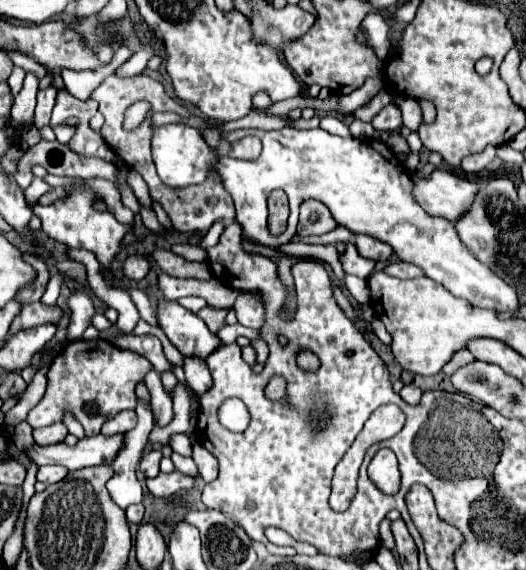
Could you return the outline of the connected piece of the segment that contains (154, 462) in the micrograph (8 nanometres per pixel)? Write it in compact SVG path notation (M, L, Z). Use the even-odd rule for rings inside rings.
M152 450L152 452L148 452L148 454L144 454L142 456L142 460L140 460L140 472L146 476L146 478L154 478L154 476L158 476L158 464L160 464L160 458L162 458L162 454L160 454L160 450Z

